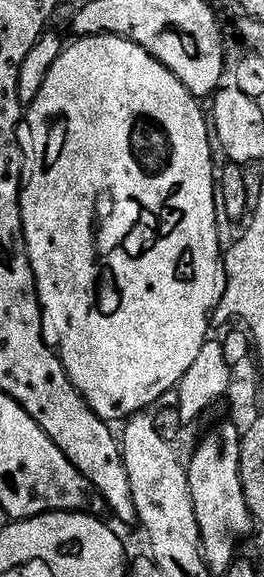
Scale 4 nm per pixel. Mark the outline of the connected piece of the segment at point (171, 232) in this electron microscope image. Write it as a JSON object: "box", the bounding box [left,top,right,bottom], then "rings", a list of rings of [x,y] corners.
{"box":[21,35,229,423],"rings":[[[102,35],[99,37],[76,38],[74,45],[66,44],[62,48],[59,59],[47,71],[47,79],[43,79],[43,87],[39,87],[39,95],[27,107],[27,129],[29,125],[29,142],[26,140],[23,145],[27,154],[27,172],[23,177],[23,188],[21,191],[21,226],[25,229],[25,247],[29,251],[29,262],[33,268],[33,274],[37,280],[37,294],[41,296],[42,306],[46,310],[61,309],[61,317],[65,320],[65,334],[61,337],[59,344],[59,356],[69,372],[69,379],[78,393],[84,397],[85,402],[94,409],[98,415],[107,423],[113,421],[124,422],[137,414],[144,414],[149,409],[148,405],[153,405],[164,393],[172,394],[180,386],[181,380],[187,375],[187,371],[195,359],[199,359],[199,351],[203,351],[206,341],[210,340],[209,320],[213,317],[213,312],[218,312],[221,300],[225,294],[225,288],[229,280],[221,277],[221,264],[217,261],[217,233],[213,233],[213,149],[215,141],[211,136],[211,125],[207,120],[207,113],[201,110],[202,102],[190,93],[188,87],[180,81],[162,61],[155,60],[142,45],[137,45],[133,41],[128,41],[125,37],[114,37],[112,35]]]}

